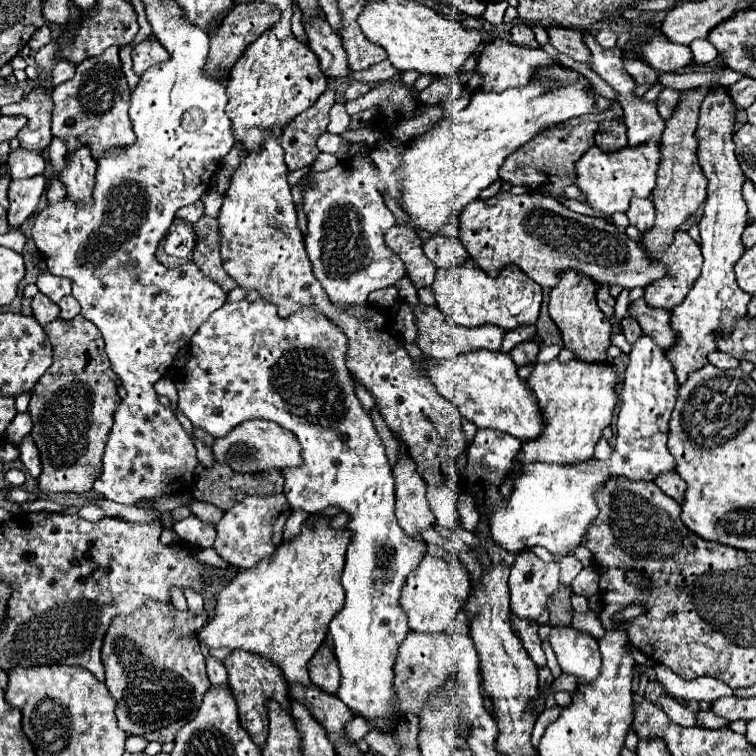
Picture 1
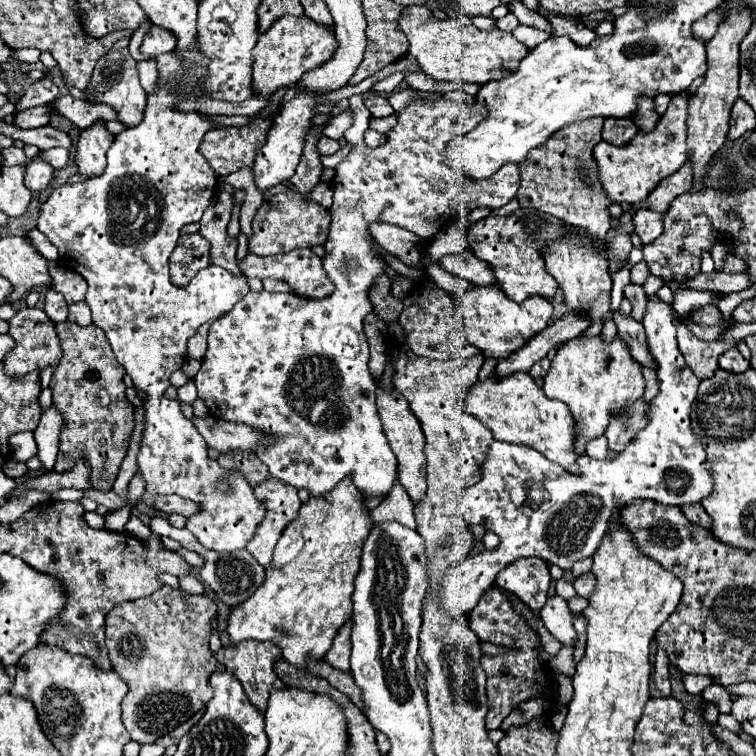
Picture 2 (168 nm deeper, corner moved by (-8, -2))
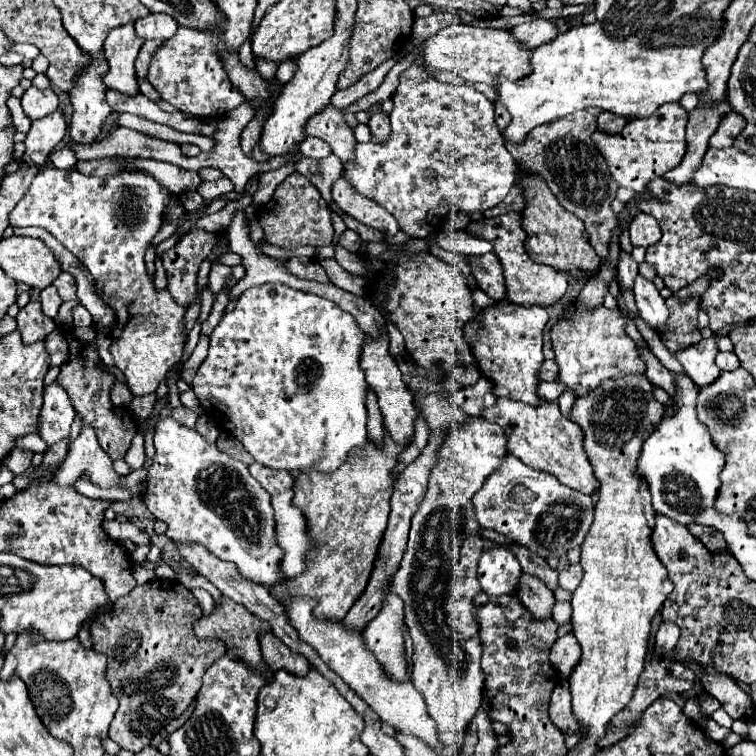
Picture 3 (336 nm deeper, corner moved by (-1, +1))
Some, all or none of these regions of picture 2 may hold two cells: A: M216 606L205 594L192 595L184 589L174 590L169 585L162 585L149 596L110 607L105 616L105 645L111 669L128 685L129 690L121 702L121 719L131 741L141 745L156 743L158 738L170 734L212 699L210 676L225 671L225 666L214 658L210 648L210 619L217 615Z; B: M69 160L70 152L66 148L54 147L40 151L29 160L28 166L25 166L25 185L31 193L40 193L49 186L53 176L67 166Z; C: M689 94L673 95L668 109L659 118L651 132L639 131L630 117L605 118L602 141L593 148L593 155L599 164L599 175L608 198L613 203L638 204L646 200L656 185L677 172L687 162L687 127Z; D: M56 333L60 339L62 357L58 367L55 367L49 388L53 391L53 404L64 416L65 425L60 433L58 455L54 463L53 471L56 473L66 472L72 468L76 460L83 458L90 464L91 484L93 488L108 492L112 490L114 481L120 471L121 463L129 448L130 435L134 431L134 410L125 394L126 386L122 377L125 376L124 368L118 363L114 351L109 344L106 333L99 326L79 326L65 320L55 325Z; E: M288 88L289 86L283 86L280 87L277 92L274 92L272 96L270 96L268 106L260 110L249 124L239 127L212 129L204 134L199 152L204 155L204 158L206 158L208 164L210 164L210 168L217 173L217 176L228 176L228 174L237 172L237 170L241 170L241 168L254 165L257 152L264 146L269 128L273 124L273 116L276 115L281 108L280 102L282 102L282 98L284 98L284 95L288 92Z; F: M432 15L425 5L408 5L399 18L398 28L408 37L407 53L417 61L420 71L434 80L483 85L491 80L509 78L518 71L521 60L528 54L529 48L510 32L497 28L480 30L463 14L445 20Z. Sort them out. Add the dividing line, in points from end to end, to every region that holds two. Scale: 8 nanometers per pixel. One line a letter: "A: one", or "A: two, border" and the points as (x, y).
A: one
B: two, border (38, 156), (41, 156), (57, 172)
C: two, border (638, 130), (623, 145), (615, 145), (604, 139), (602, 140)
D: one
E: one
F: one

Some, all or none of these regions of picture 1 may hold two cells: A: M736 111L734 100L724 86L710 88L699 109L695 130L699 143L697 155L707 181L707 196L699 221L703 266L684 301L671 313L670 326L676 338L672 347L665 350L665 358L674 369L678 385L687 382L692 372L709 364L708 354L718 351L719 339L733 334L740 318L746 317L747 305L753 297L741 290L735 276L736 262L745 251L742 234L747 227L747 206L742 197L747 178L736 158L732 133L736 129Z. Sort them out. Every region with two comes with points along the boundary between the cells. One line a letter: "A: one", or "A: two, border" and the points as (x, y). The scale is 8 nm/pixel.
A: one

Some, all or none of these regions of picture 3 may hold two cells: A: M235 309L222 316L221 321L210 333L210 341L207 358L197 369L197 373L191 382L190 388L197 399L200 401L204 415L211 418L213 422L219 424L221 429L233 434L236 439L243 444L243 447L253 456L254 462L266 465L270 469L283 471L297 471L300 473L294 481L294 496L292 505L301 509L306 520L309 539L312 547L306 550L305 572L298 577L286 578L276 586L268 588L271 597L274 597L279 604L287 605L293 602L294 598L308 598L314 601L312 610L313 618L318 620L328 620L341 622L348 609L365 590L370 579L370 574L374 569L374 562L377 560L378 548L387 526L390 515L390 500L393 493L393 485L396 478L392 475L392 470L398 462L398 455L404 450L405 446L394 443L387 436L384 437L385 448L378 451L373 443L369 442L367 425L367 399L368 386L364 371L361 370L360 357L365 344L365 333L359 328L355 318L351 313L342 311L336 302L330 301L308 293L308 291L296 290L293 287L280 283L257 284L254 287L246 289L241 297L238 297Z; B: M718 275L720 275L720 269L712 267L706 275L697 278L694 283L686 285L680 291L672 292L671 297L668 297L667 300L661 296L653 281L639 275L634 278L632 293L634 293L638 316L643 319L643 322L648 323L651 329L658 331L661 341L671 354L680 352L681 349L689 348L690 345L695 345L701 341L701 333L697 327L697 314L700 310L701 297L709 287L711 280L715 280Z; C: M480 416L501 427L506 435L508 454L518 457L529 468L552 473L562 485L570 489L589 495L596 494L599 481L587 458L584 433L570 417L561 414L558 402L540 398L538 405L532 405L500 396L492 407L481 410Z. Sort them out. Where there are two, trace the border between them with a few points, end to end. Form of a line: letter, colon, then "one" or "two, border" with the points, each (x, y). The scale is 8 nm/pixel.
A: two, border (368, 441), (364, 448), (354, 448), (342, 463), (330, 472), (310, 469), (300, 473)
B: two, border (666, 300), (668, 317), (659, 331)
C: one

